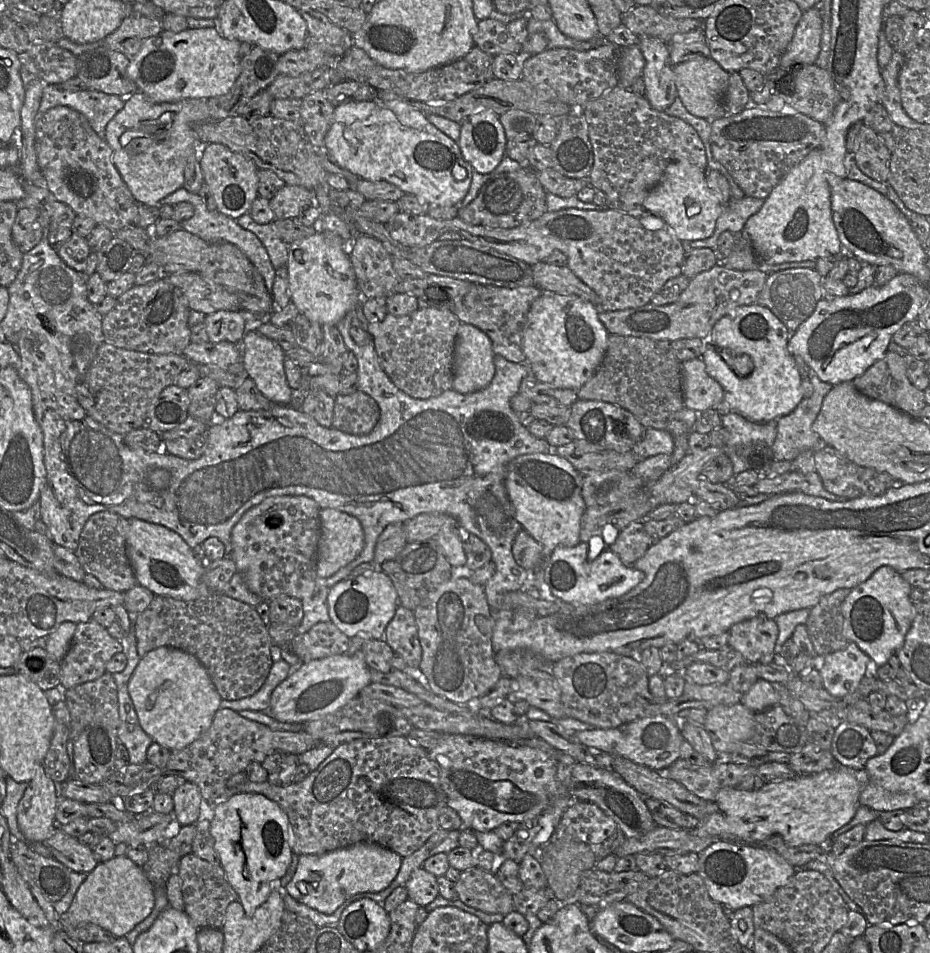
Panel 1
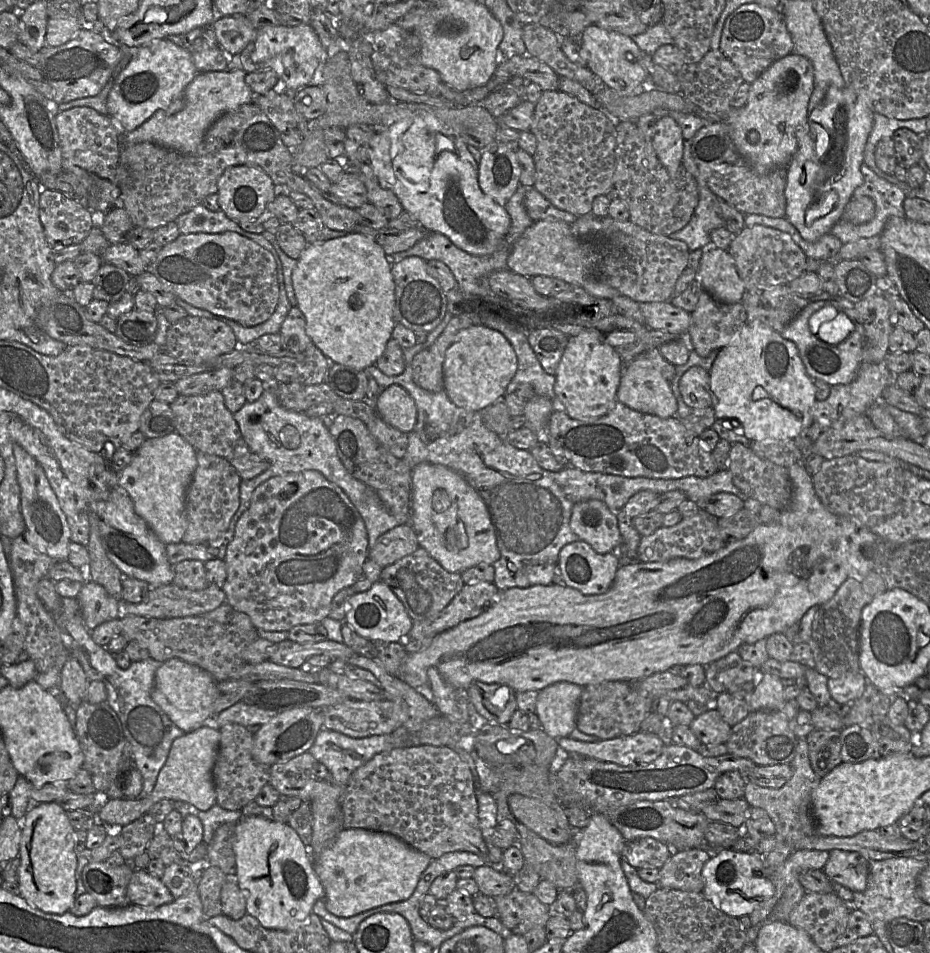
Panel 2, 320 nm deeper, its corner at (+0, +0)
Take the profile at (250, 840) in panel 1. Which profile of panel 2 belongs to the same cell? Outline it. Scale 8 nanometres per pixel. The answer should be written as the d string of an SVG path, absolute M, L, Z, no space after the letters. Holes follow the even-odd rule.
M243 816L236 823L233 848L237 865L234 879L246 896L247 913L267 929L293 931L304 925L314 904L323 898L324 888L316 873L316 859L298 834L287 823L259 816Z

